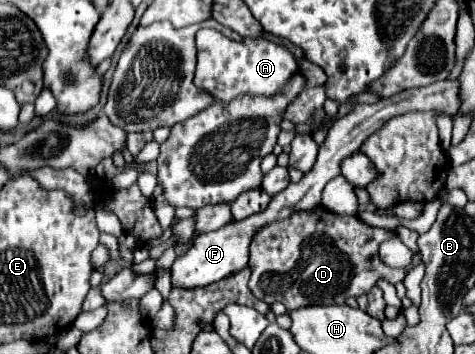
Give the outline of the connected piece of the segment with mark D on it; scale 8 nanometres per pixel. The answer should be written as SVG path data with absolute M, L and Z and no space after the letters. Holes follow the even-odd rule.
M323 207L293 213L285 221L265 225L251 243L251 293L265 303L283 303L287 311L309 305L345 305L347 297L369 293L379 279L397 285L405 275L421 263L419 253L407 269L395 269L377 261L377 245L391 239L395 231L379 229L351 215L335 215ZM305 247L305 251L303 251Z

